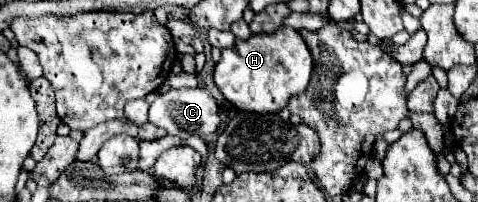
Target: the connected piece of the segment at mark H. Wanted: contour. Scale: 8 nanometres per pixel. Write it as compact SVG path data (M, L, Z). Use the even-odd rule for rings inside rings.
M281 26L273 34L253 34L249 40L235 40L235 46L221 52L221 60L215 66L215 84L223 92L223 96L243 112L257 112L257 114L273 114L279 112L289 104L289 98L301 94L311 78L313 58L301 34L293 28Z

